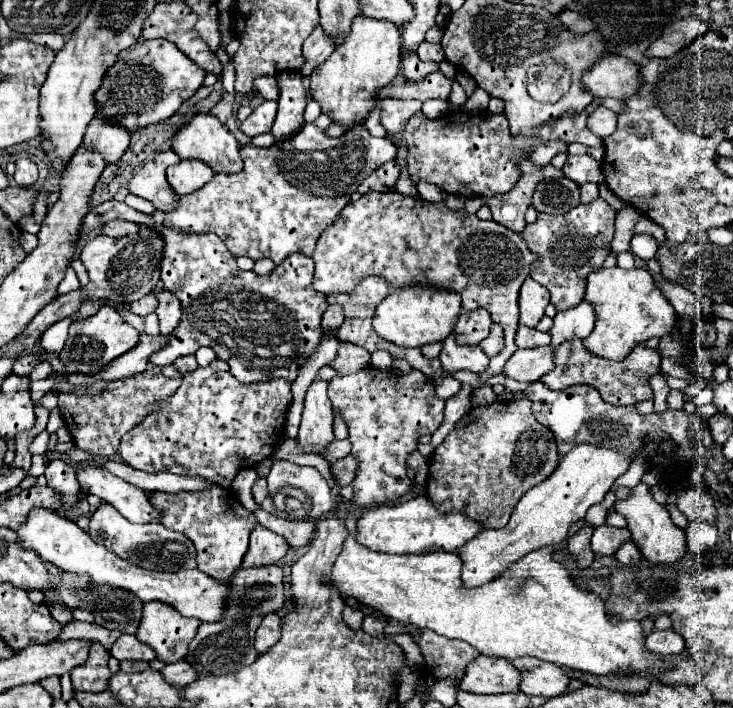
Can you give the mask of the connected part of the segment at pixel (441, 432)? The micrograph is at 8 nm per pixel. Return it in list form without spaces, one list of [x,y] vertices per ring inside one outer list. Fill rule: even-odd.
[[[462,384],[462,390],[456,396],[452,396],[452,398],[446,400],[444,420],[442,420],[440,428],[432,434],[432,446],[438,446],[448,436],[448,432],[456,426],[456,422],[460,420],[460,416],[470,410],[470,390],[472,390],[470,386]]]

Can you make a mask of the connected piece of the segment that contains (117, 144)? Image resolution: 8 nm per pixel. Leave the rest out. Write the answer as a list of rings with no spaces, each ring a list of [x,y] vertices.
[[[92,120],[86,128],[82,144],[88,150],[96,150],[102,154],[106,164],[114,164],[128,150],[130,132],[124,128],[116,128],[116,124],[104,124],[104,120]]]

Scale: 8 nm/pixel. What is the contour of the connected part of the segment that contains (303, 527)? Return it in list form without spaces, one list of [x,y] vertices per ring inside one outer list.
[[[258,508],[254,512],[254,516],[268,530],[284,536],[292,548],[300,548],[300,546],[304,546],[304,544],[308,544],[312,540],[312,532],[314,532],[314,524],[312,522],[304,522],[304,520],[302,522],[300,520],[298,522],[290,522],[286,518],[280,518],[280,516],[274,516],[274,514],[266,512],[264,508]]]

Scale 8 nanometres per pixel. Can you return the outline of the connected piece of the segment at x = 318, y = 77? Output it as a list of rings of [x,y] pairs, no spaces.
[[[356,16],[342,44],[310,74],[310,94],[334,122],[364,122],[376,106],[376,88],[390,84],[400,68],[400,30],[388,20]]]

